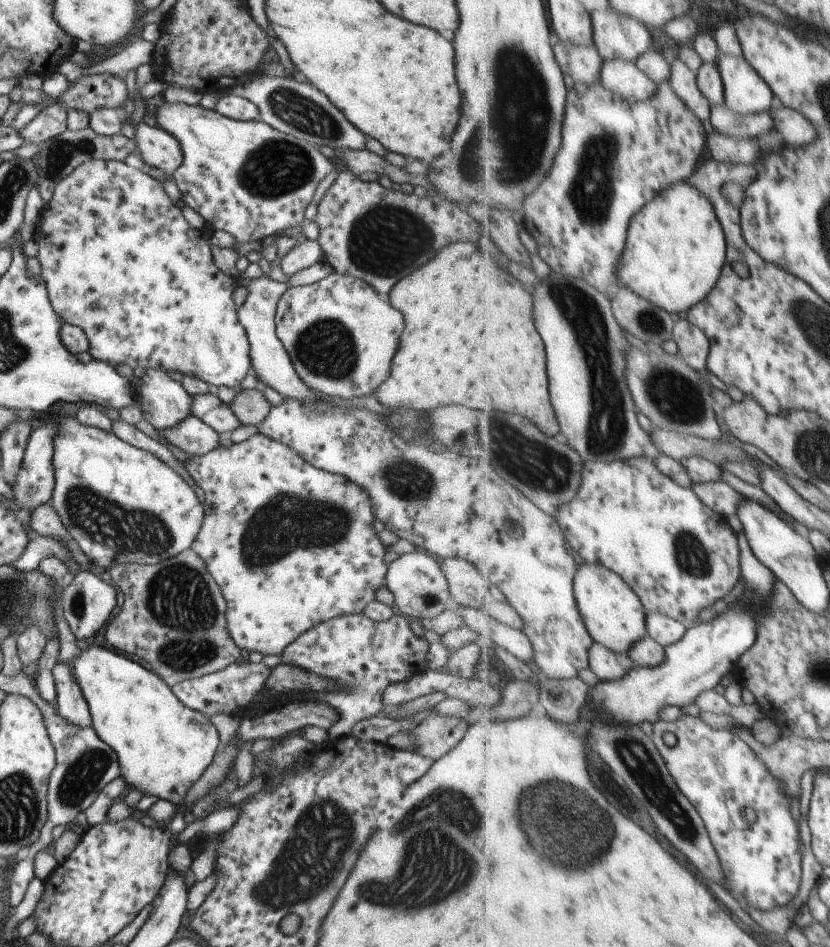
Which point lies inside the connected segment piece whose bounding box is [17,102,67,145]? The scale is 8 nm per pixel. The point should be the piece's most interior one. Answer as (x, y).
(50, 121)

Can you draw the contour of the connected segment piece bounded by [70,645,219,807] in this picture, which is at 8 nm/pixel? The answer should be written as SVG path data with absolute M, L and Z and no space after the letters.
M92 645L89 646L87 650L80 651L78 656L70 661L70 667L72 668L74 679L80 688L82 697L87 703L90 726L95 731L97 738L109 746L115 753L118 764L118 777L123 779L127 789L139 790L143 796L149 794L149 796L155 796L157 799L166 800L174 804L174 806L176 805L179 807L184 802L189 787L201 776L201 773L209 764L211 764L211 761L217 754L217 750L219 750L217 731L210 723L208 717L181 704L181 701L177 700L177 697L170 692L170 687L151 671L145 670L145 668L142 668L137 662L133 662L133 660L125 658L125 656L119 656L119 654L115 654L115 652L111 652L111 650L106 650L102 646Z

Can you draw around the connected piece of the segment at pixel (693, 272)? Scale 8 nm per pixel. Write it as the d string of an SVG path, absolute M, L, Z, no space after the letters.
M681 181L672 184L668 190L661 191L653 200L650 200L634 217L628 230L628 242L623 253L621 264L618 267L618 279L621 280L621 286L629 287L639 296L650 300L657 306L664 308L674 316L687 313L690 308L699 304L707 295L716 287L717 281L721 278L724 270L725 261L728 258L728 241L726 240L726 232L717 216L716 209L709 197L695 188L688 181Z

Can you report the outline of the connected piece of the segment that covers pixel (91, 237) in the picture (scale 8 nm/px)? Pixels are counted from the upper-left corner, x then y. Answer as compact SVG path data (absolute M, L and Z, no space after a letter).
M91 159L77 165L65 178L62 178L54 188L51 200L40 210L40 219L36 224L32 240L37 244L37 262L40 266L40 277L45 283L45 289L52 309L63 323L78 326L88 342L88 352L93 359L107 364L127 364L129 368L162 370L173 377L195 377L214 389L217 386L236 390L241 379L250 369L248 340L244 328L239 324L236 306L231 296L237 286L237 280L230 277L213 263L209 245L211 241L201 236L199 229L192 228L181 215L178 208L163 191L161 183L134 167L127 166L123 161Z

